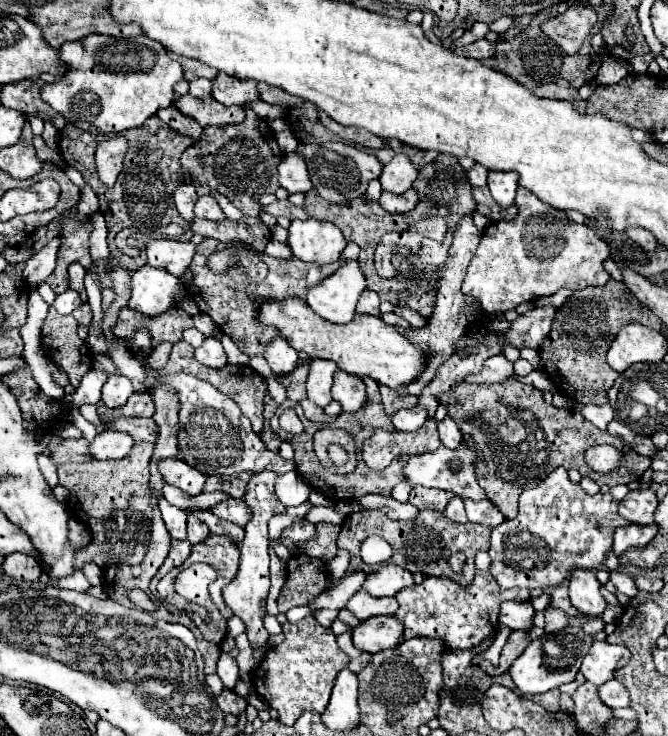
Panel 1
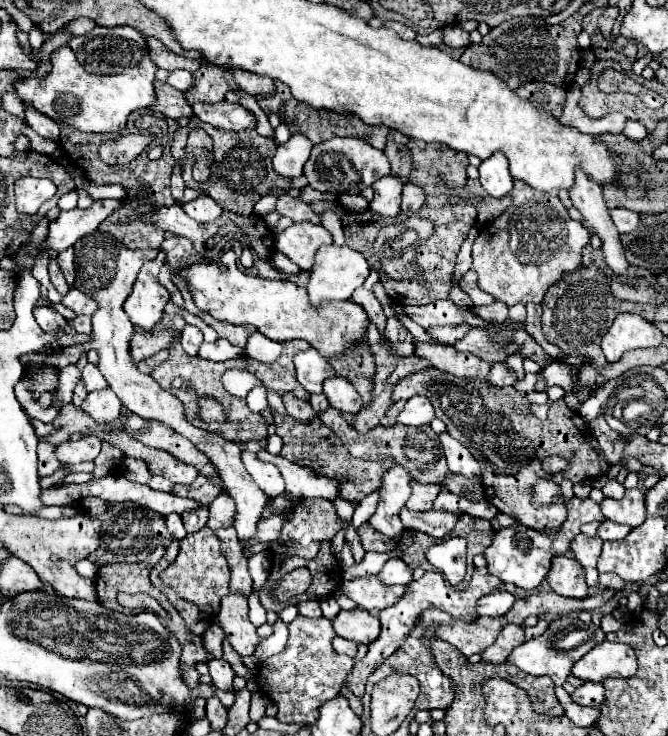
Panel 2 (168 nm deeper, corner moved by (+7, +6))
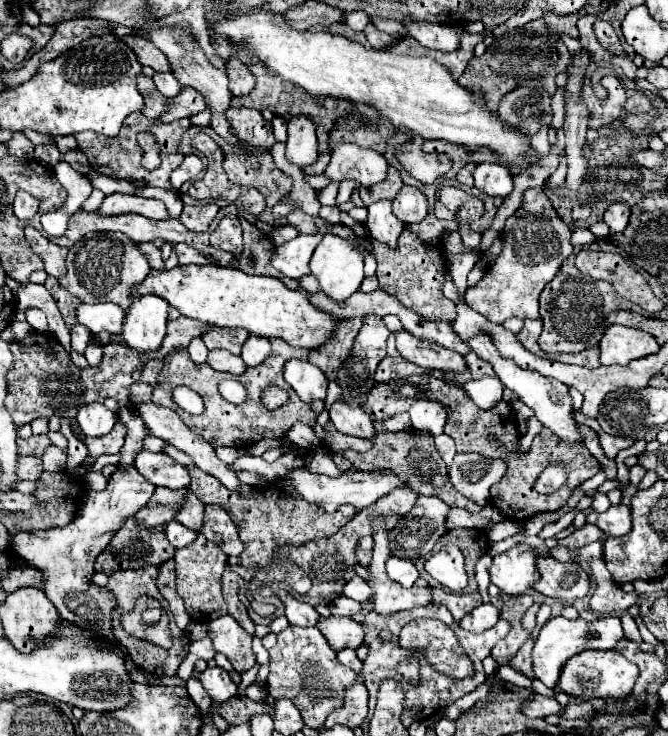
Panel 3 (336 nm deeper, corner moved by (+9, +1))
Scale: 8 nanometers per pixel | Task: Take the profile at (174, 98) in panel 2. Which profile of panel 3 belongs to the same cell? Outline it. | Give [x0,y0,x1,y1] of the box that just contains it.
[137,75,167,119]

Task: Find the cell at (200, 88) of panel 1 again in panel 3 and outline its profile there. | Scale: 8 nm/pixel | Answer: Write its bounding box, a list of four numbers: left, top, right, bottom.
[151,71,181,97]

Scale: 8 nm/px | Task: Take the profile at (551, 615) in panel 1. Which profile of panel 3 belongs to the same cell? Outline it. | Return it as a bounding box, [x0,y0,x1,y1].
[511,639,535,681]

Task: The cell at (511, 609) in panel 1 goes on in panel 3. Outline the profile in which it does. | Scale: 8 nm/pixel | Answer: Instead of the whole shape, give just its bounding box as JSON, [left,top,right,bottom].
[459,603,499,633]

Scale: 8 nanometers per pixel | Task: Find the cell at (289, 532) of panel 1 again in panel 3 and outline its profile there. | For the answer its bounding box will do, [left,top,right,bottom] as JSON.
[199,505,245,557]

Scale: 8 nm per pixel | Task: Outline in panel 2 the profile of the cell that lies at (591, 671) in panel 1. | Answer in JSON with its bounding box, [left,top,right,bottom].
[573,642,637,682]

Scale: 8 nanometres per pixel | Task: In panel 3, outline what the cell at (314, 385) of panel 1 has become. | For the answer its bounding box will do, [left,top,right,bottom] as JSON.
[285,359,327,403]

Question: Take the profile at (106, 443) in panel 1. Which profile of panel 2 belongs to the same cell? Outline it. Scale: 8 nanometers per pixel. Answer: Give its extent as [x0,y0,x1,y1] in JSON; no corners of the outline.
[57,436,101,464]

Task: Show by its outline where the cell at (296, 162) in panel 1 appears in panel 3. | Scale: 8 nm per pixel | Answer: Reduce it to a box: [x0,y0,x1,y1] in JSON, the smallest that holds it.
[287,117,317,167]

